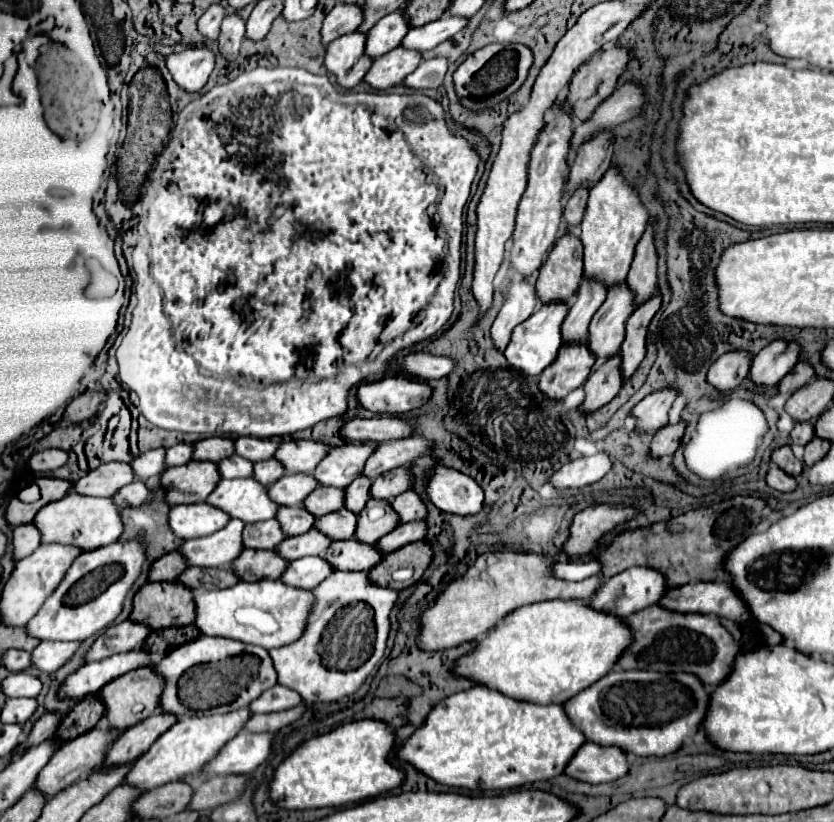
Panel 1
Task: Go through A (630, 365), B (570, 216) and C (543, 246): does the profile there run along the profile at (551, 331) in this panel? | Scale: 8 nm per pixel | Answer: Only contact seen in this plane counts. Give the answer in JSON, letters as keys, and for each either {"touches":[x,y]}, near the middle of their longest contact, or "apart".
{"A":"apart","B":"apart","C":"apart"}

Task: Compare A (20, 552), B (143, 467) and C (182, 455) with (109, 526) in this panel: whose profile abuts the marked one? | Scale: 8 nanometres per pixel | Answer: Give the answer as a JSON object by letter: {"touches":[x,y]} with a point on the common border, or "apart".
{"A":{"touches":[39,531]},"B":"apart","C":"apart"}

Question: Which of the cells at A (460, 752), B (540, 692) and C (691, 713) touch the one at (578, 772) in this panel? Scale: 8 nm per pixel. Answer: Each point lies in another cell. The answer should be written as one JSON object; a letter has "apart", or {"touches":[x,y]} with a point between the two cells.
{"A":{"touches":[572,756]},"B":"apart","C":{"touches":[609,745]}}

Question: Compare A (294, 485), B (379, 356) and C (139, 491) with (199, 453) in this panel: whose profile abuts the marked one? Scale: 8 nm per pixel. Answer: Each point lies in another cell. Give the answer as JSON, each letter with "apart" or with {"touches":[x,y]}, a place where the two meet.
{"A":"apart","B":{"touches":[223,435]},"C":"apart"}

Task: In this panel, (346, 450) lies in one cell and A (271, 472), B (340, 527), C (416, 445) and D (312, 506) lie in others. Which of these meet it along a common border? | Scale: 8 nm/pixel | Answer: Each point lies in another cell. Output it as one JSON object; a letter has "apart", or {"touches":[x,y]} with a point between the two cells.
{"A":"apart","B":"apart","C":{"touches":[367,458]},"D":{"touches":[330,486]}}

